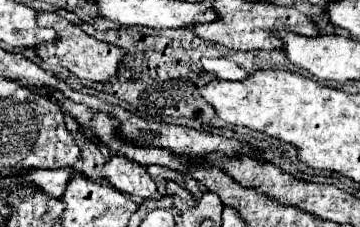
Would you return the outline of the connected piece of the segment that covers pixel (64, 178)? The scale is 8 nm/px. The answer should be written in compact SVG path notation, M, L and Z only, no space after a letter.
M71 167L69 169L33 169L27 175L27 181L45 189L53 197L61 197L61 193L65 193L67 183L73 173L79 173L79 171L71 169Z

